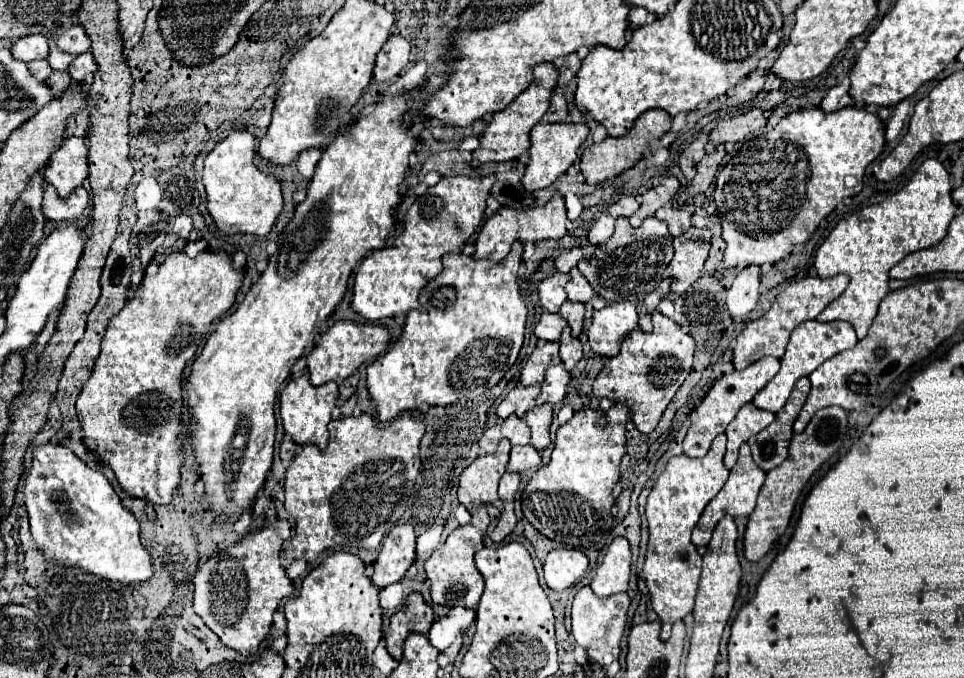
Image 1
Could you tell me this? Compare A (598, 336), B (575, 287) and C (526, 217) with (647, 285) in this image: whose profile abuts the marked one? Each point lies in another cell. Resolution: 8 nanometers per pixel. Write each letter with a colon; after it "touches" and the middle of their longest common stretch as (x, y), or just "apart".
A: touches (622, 301)
B: touches (586, 280)
C: apart

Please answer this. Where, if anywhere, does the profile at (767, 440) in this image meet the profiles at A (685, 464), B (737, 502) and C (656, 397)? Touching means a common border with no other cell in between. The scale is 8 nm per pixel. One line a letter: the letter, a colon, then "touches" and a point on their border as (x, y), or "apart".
A: apart
B: touches (753, 459)
C: apart

